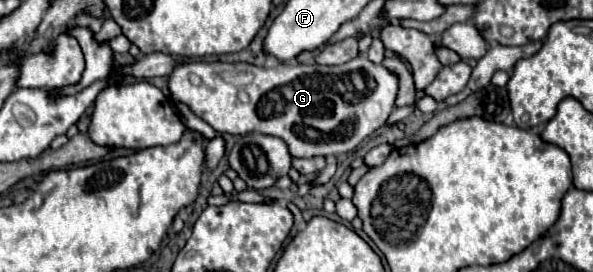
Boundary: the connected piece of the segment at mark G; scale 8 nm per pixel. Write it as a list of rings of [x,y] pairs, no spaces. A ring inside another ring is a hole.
[[[357,56],[341,66],[283,62],[273,68],[263,68],[245,62],[189,62],[171,70],[167,86],[173,102],[189,106],[195,116],[207,120],[219,134],[261,132],[285,140],[291,156],[315,158],[351,152],[367,136],[377,132],[395,106],[399,78],[383,64],[373,64],[367,56]]]

